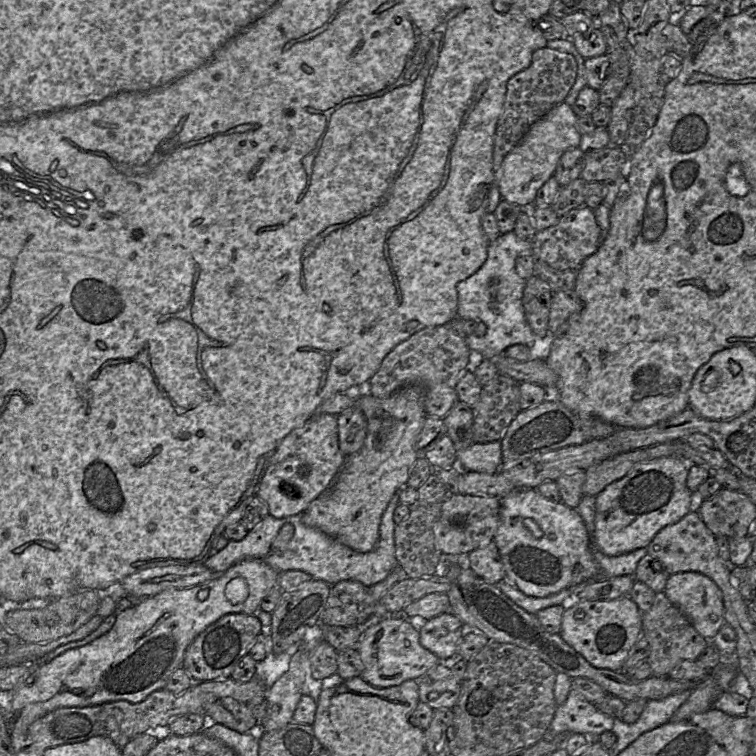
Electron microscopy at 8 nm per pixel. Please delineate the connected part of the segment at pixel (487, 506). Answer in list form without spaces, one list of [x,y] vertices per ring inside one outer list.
[[[451,494],[441,502],[439,519],[433,526],[437,548],[443,556],[468,554],[494,541],[499,524],[501,499],[491,495]]]

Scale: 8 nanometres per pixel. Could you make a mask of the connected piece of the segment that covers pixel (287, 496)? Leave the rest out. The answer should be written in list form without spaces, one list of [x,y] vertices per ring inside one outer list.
[[[316,413],[280,441],[260,478],[256,496],[267,504],[269,514],[275,518],[302,514],[309,504],[334,482],[345,459],[346,456],[340,451],[338,445],[337,415]]]

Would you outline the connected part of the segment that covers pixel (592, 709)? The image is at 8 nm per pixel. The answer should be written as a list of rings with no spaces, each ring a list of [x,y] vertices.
[[[570,689],[566,700],[557,705],[553,719],[542,739],[570,733],[599,735],[604,731],[610,731],[613,722],[613,717],[601,713],[592,702]]]

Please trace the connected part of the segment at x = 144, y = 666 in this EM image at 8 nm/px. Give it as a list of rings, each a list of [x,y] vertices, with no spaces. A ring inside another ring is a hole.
[[[244,559],[230,566],[225,572],[221,574],[220,577],[216,579],[189,588],[163,590],[142,600],[136,600],[134,604],[130,605],[120,612],[113,627],[106,634],[96,638],[91,643],[79,648],[70,649],[49,662],[34,661],[34,663],[39,664],[39,666],[35,667],[34,673],[28,678],[26,683],[24,683],[14,691],[14,696],[12,702],[10,703],[10,711],[6,712],[5,723],[7,725],[9,734],[11,734],[12,730],[13,732],[24,733],[27,728],[37,719],[58,708],[96,706],[103,703],[120,700],[128,701],[130,703],[139,703],[151,693],[164,689],[171,674],[182,666],[185,651],[193,642],[193,640],[209,625],[211,625],[224,615],[230,613],[242,613],[248,615],[254,614],[259,609],[262,599],[266,595],[268,595],[268,593],[274,587],[278,587],[277,581],[279,573],[280,572],[270,567],[261,559]]]

